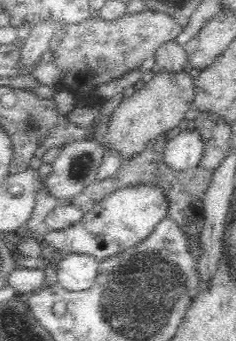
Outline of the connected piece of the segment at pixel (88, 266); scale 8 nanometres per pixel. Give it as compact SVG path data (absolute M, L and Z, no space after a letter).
M66 254L57 264L57 282L70 291L90 289L98 275L99 261L84 254Z

